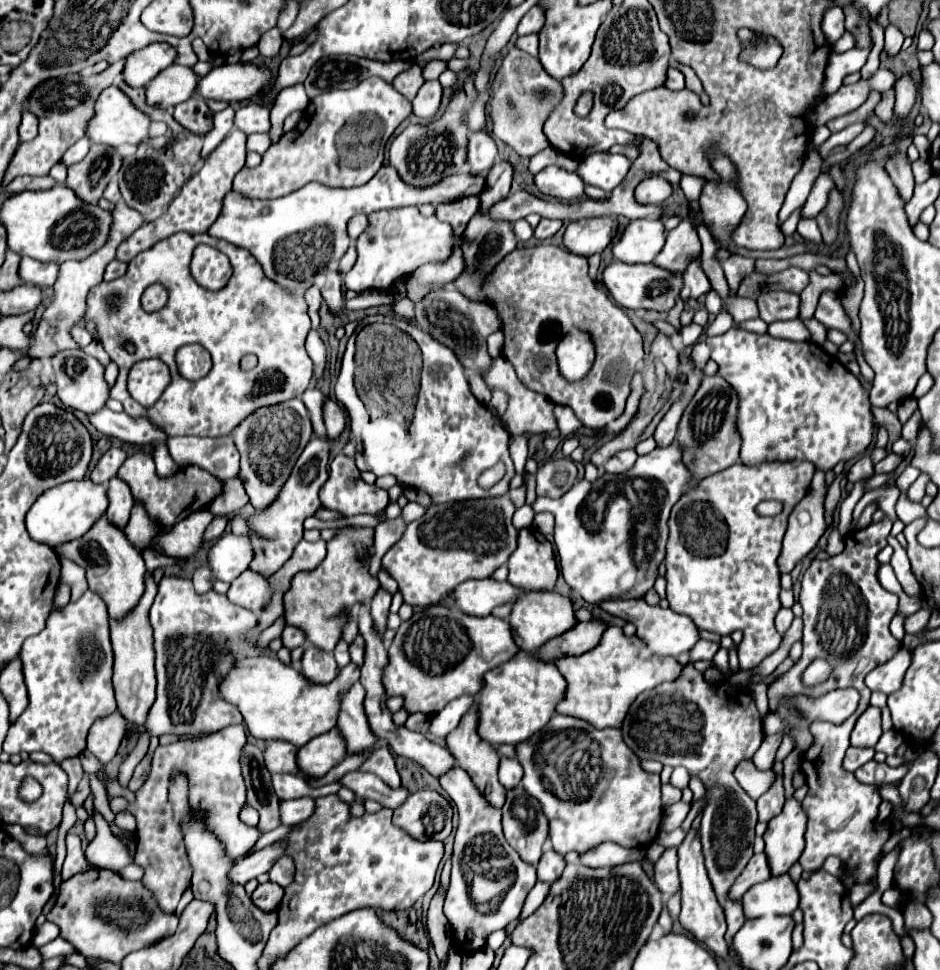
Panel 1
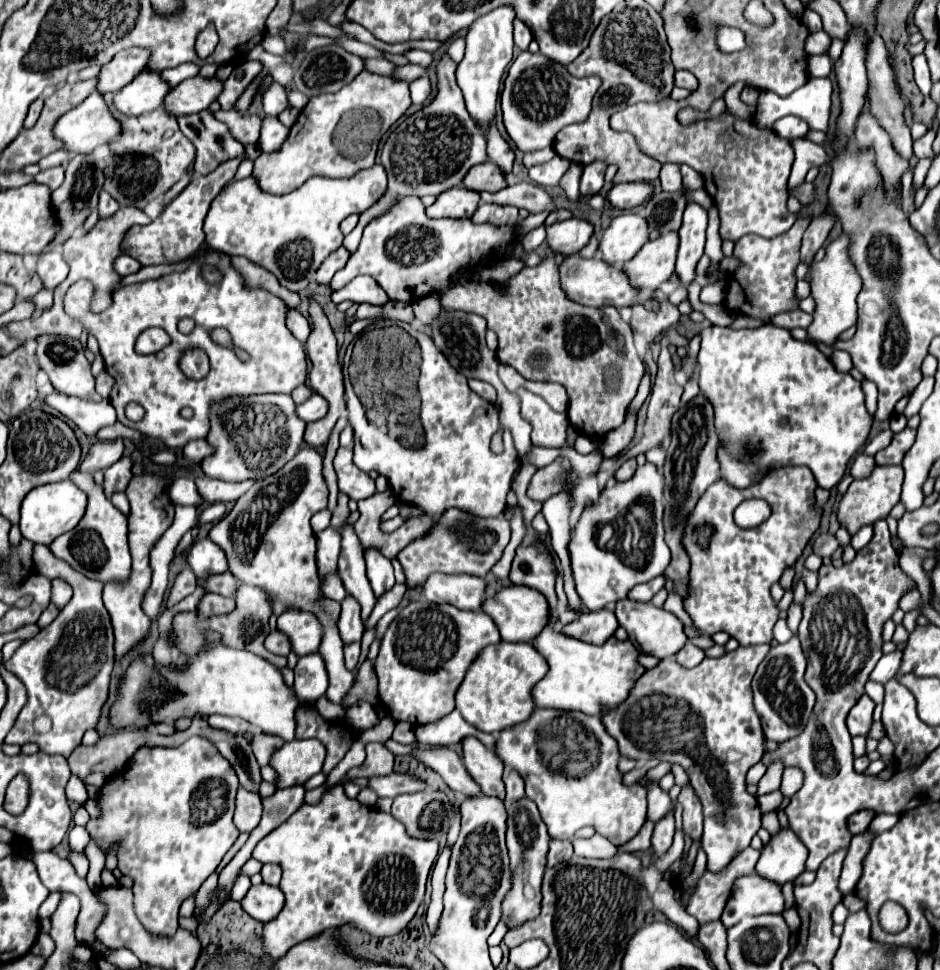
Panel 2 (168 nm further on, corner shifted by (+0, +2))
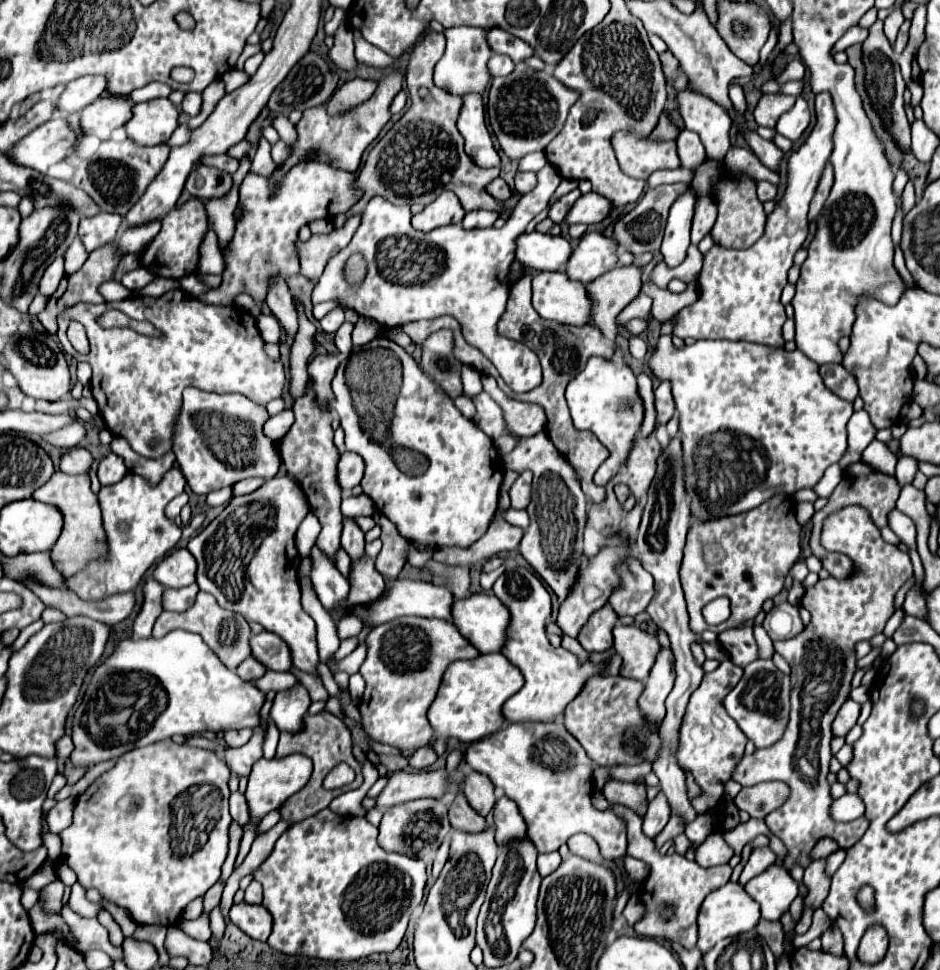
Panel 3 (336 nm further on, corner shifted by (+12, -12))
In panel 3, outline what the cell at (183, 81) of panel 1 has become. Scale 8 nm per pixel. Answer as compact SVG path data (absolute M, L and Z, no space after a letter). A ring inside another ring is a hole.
M102 94L82 112L82 130L84 134L94 134L100 140L106 140L114 128L126 126L132 118L134 102L128 96Z

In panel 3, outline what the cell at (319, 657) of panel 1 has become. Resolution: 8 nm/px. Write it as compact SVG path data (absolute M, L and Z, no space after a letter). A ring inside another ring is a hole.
M296 682L292 688L276 694L270 718L276 722L278 730L296 732L302 726L302 716L308 712L310 702L312 700L308 690L300 682Z

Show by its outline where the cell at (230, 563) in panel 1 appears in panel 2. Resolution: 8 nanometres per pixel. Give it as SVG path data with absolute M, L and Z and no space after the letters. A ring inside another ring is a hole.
M204 538L204 540L194 540L188 554L186 554L186 562L192 568L192 572L196 574L198 580L208 578L210 574L218 574L218 572L226 572L228 564L226 564L226 556L222 552L220 546L216 546L212 540Z

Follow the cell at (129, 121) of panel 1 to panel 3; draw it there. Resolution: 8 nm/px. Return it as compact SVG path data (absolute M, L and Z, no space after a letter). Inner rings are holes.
M54 118L32 130L28 138L20 140L12 150L12 158L22 166L40 170L44 174L52 164L62 162L68 156L76 140L78 134L66 122L66 118Z

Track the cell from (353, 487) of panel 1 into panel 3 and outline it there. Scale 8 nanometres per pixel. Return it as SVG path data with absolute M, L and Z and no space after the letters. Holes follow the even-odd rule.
M342 452L338 460L338 484L344 494L350 494L360 484L364 474L364 460L354 452Z

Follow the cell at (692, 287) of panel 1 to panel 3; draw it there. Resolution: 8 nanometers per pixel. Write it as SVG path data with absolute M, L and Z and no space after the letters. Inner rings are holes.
M692 190L684 194L684 198L678 198L670 210L664 242L662 242L662 254L664 262L670 268L676 268L684 262L688 246L690 246L690 224L694 216L694 202L696 196Z

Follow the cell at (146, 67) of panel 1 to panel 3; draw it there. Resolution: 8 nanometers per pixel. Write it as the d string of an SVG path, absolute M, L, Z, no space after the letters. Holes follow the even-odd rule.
M82 76L66 86L56 106L62 114L74 114L84 110L84 106L92 104L108 90L106 76Z

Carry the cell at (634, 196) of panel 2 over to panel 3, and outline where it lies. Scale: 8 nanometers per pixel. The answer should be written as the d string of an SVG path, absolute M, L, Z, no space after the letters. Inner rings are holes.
M588 192L582 198L576 200L576 206L572 206L572 212L568 212L568 220L570 224L582 222L582 224L598 224L604 218L608 218L612 214L614 206L608 198L602 198L596 192Z

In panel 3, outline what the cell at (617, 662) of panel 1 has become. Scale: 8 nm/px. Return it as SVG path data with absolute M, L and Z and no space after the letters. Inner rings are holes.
M512 568L506 570L494 584L496 598L508 606L512 614L512 626L508 632L508 642L504 646L504 656L520 668L526 678L522 690L518 690L506 704L504 716L508 722L554 722L558 716L564 714L564 708L582 692L588 678L604 676L608 660L592 662L590 658L580 662L580 658L564 648L554 648L546 638L546 618L550 616L550 594L544 584L528 572L526 568Z

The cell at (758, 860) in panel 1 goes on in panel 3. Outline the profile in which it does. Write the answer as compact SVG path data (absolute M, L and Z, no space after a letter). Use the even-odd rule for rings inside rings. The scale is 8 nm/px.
M612 806L616 814L620 814L628 822L628 856L638 858L650 866L650 876L642 884L640 898L646 906L646 916L634 924L634 930L642 936L650 938L670 938L680 942L686 948L694 948L698 940L698 910L704 902L704 898L714 892L716 888L724 886L732 876L732 866L714 866L714 868L702 868L696 862L686 860L682 854L662 856L652 840L644 838L642 834L642 818L624 806Z

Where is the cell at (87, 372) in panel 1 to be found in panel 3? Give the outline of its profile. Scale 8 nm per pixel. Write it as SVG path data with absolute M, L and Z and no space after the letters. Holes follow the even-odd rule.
M32 332L26 338L20 338L16 344L8 344L4 348L4 358L8 360L8 370L18 378L20 390L26 396L32 398L42 398L48 402L56 402L70 394L72 384L70 384L70 370L68 362L64 358L64 352L54 338L50 338L44 332Z

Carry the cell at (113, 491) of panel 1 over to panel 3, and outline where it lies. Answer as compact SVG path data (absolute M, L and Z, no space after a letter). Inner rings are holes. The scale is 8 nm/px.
M108 454L98 466L98 480L102 486L112 486L112 484L120 482L126 474L128 474L128 470L124 466L124 460L116 454Z

